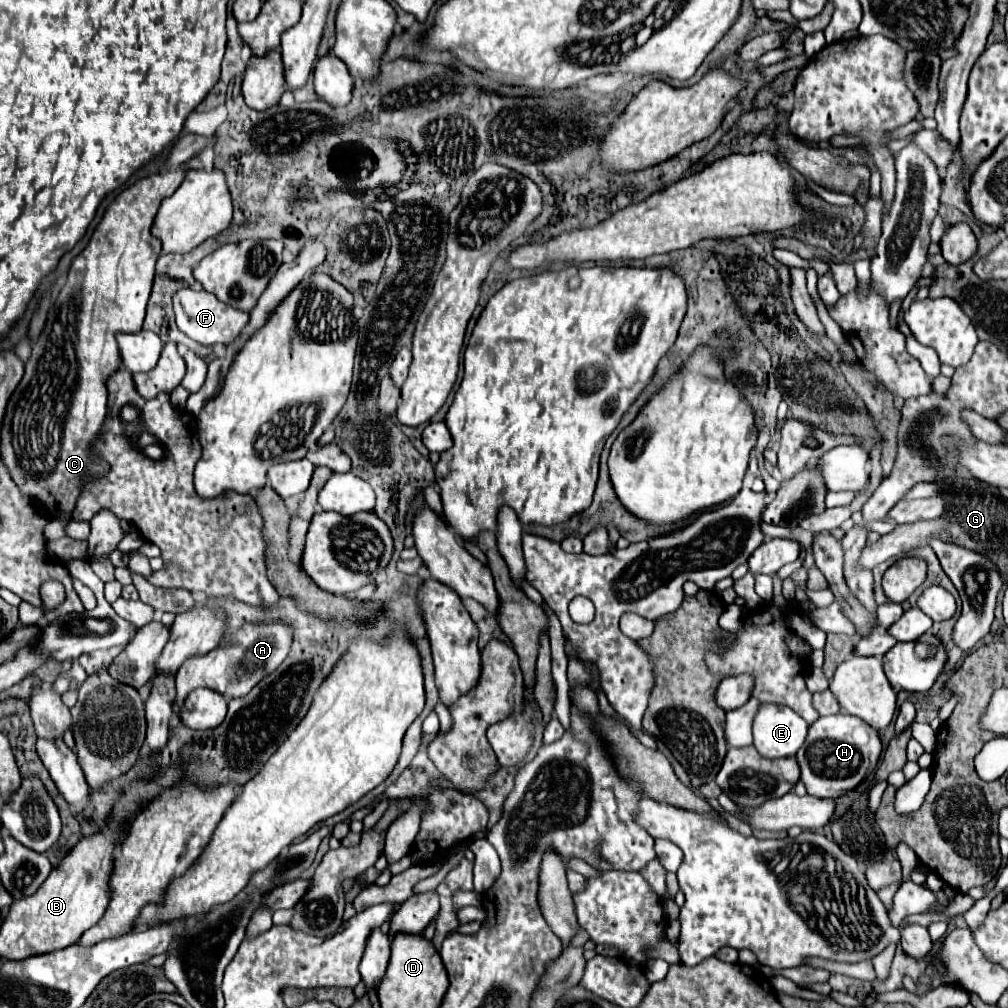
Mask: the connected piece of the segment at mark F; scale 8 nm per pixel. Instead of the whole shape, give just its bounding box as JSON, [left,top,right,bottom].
[173,286,249,346]

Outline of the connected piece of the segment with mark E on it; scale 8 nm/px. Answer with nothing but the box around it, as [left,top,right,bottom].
[753,704,809,758]

